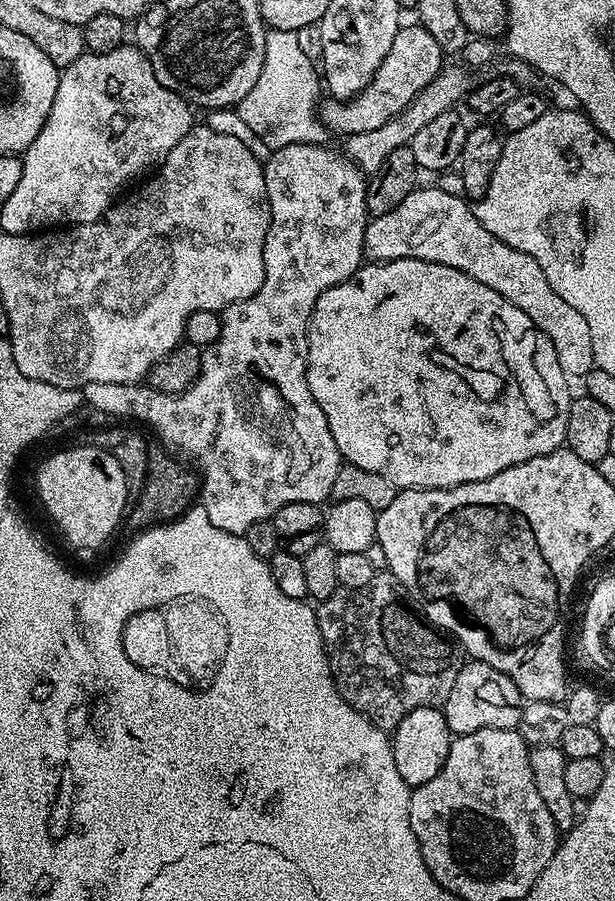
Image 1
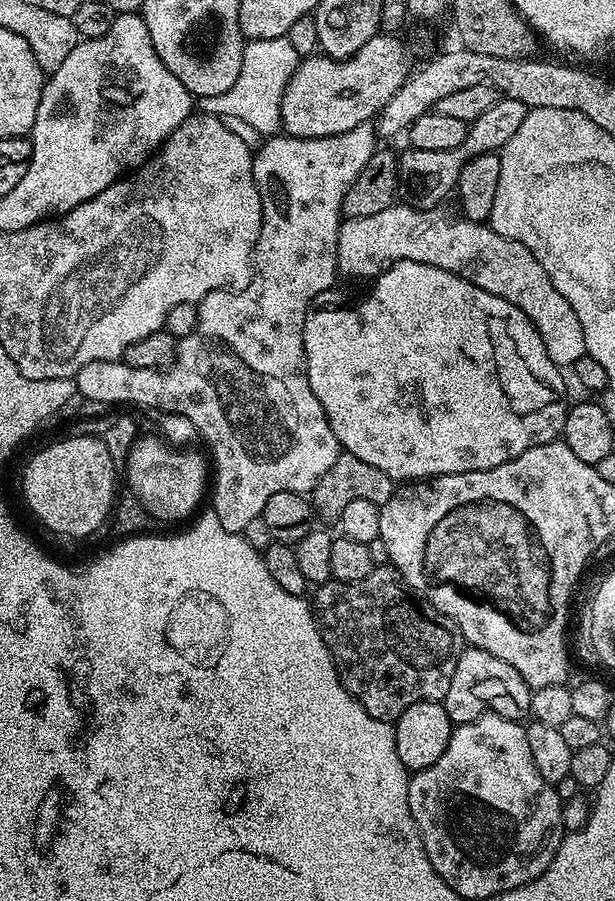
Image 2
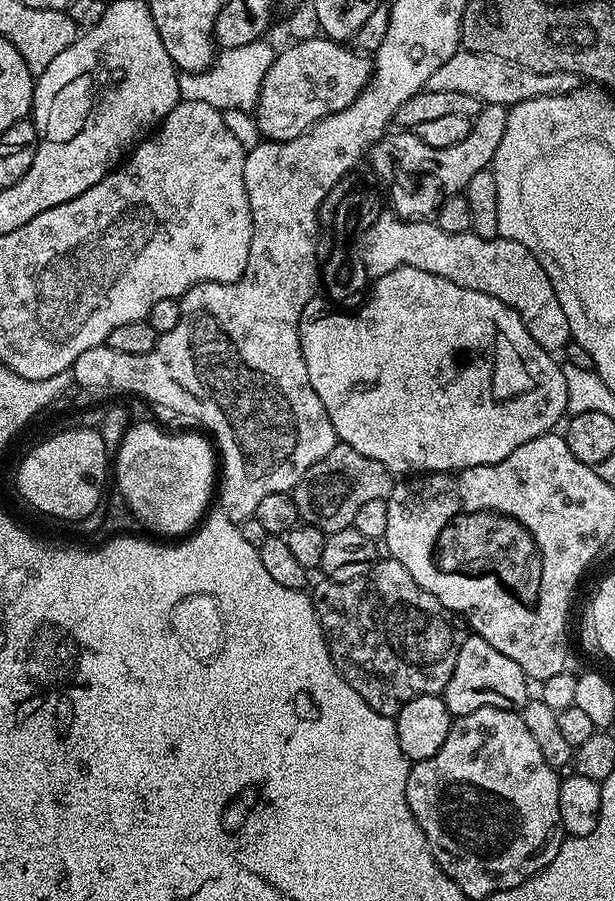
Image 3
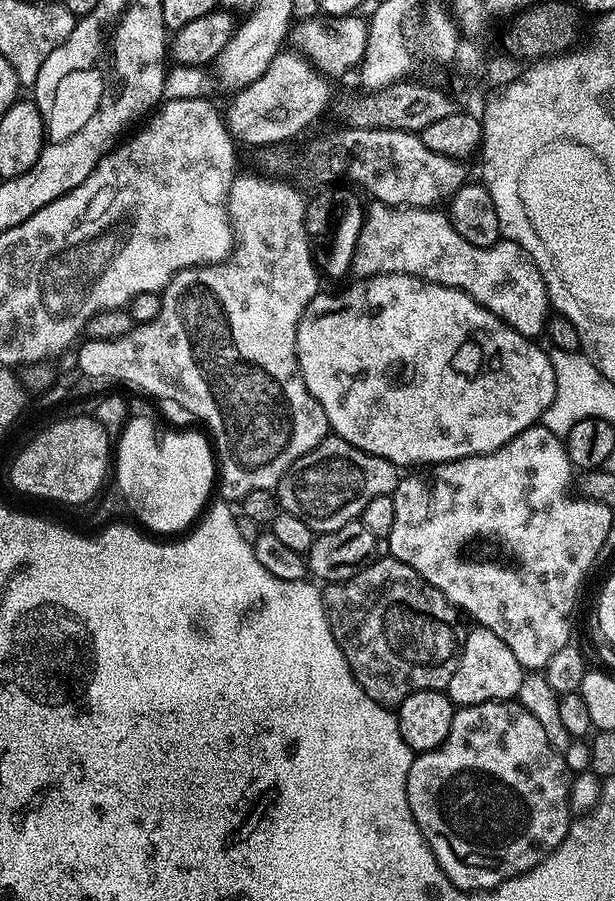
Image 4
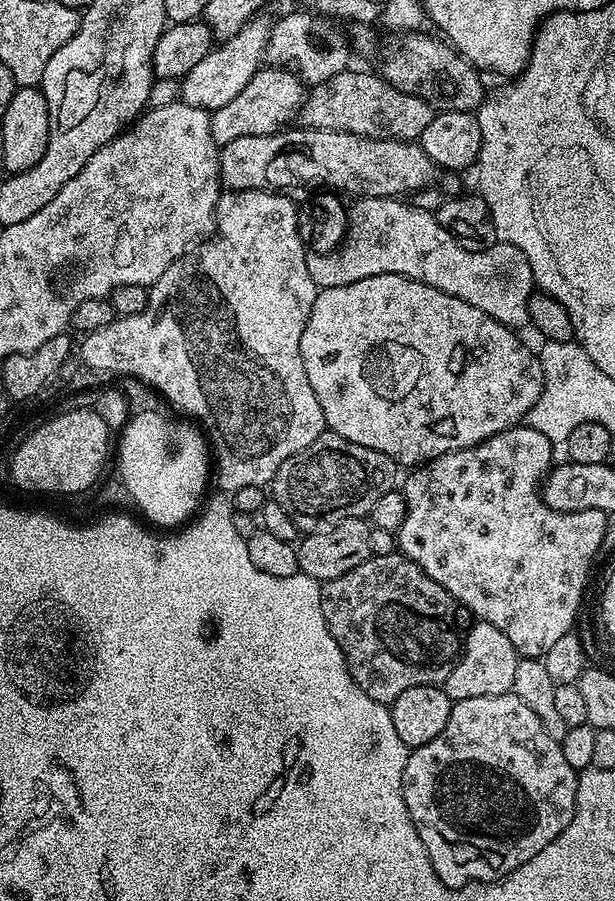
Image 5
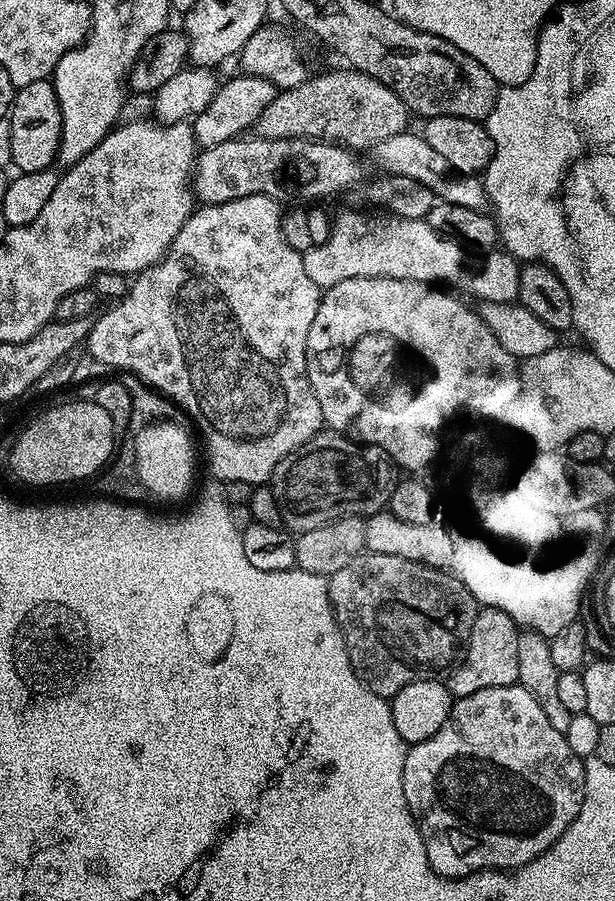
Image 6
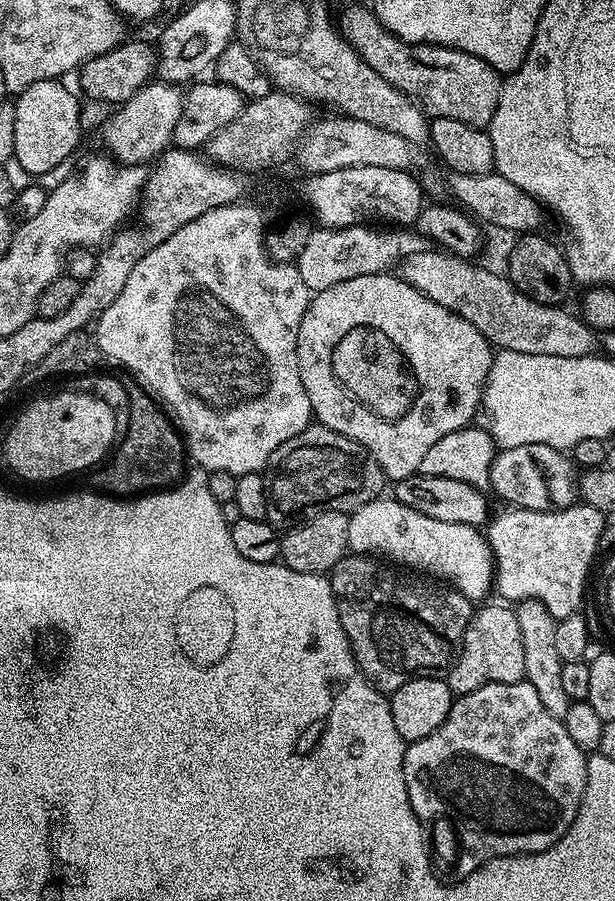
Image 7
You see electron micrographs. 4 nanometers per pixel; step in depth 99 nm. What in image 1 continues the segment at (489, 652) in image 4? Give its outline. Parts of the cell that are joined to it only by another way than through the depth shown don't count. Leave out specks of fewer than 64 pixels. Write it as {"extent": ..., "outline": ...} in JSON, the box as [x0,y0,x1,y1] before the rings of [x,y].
{"extent":[442,659,526,736],"outline":[[[469,659],[461,663],[450,694],[452,696],[446,698],[442,711],[450,730],[456,736],[483,728],[519,729],[526,701],[518,686],[514,686],[514,682],[510,682],[502,670],[494,670],[494,666],[486,666],[486,662],[481,660]]]}

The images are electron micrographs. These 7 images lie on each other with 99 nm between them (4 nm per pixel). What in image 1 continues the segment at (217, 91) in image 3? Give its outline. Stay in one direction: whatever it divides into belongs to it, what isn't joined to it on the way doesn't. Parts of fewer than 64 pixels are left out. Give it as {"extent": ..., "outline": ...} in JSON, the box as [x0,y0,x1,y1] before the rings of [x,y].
{"extent":[234,28,330,150],"outline":[[[274,28],[265,31],[264,37],[266,54],[262,74],[258,74],[258,82],[254,82],[250,94],[235,105],[234,112],[268,150],[295,144],[324,144],[330,133],[318,115],[322,76],[317,65],[301,51],[295,32]]]}

